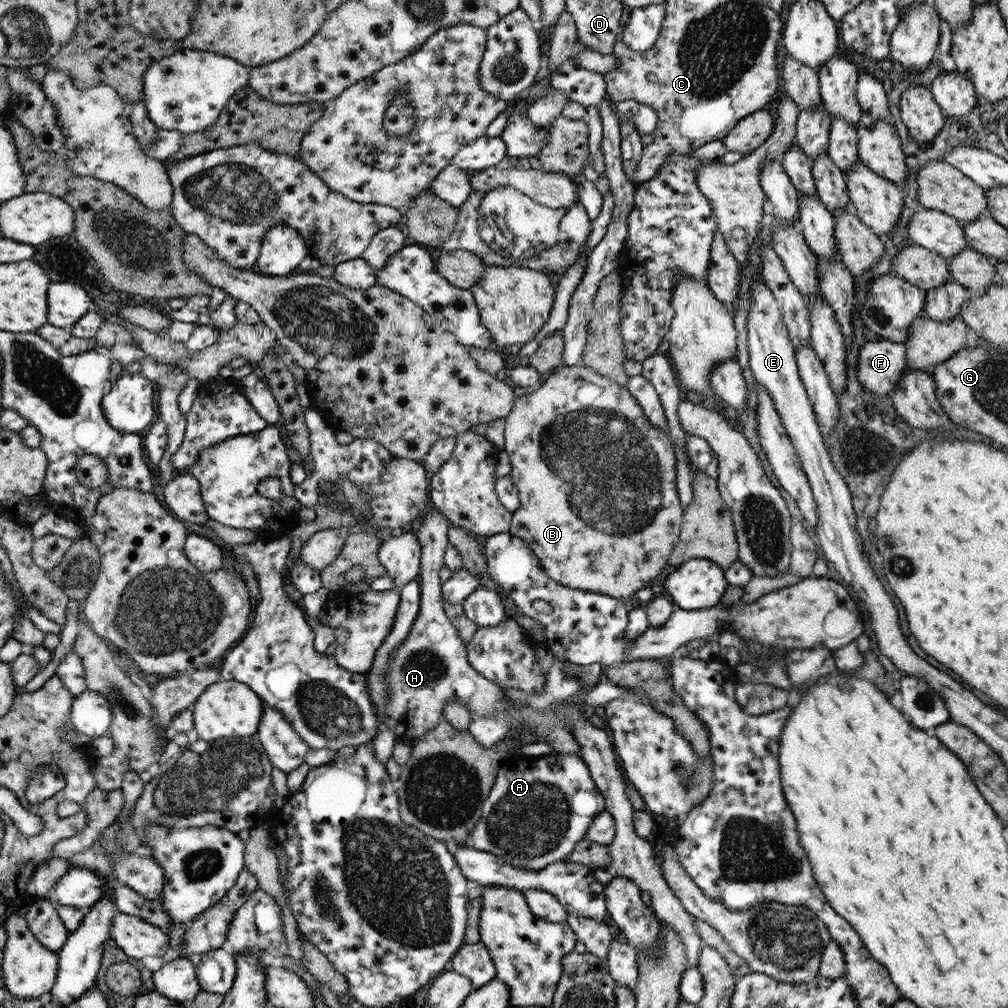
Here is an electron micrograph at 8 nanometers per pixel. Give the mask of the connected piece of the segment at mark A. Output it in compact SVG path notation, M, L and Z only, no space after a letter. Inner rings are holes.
M554 752L544 758L508 754L500 763L490 793L482 803L482 815L468 837L468 845L496 855L502 862L516 868L538 872L548 864L566 861L566 856L586 836L594 817L604 808L604 796L601 796L588 763L582 757Z

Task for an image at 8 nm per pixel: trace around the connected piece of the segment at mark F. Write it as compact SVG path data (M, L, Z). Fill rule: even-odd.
M887 339L884 342L862 344L856 363L858 382L874 394L890 394L898 386L904 370L909 368L905 343Z

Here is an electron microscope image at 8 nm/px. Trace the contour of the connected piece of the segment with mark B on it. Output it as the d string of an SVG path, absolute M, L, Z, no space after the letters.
M582 364L556 369L554 372L551 372L545 376L545 382L538 389L514 400L514 406L510 411L510 414L505 416L505 442L503 451L508 453L508 456L510 457L512 471L510 472L509 476L510 480L514 482L514 486L517 489L520 502L520 508L511 513L511 525L509 532L512 534L512 536L518 536L518 538L522 538L522 540L524 540L524 542L533 550L540 563L542 564L542 567L545 570L545 574L549 578L556 580L556 582L559 582L561 585L566 585L568 588L596 592L603 594L604 596L608 595L615 599L624 600L638 592L638 590L642 590L642 588L646 587L650 582L652 582L652 580L656 580L656 578L662 574L662 571L666 568L666 565L669 564L670 554L672 554L672 550L674 550L674 544L676 544L676 541L678 540L683 521L683 508L679 500L676 484L677 457L675 456L673 442L671 441L669 434L667 434L664 429L661 429L658 426L653 426L651 424L650 419L644 415L644 409L642 409L642 405L637 402L636 397L634 397L633 393L631 393L626 387L618 385L616 381L602 376L600 373L596 373L596 371L590 367L582 366Z

